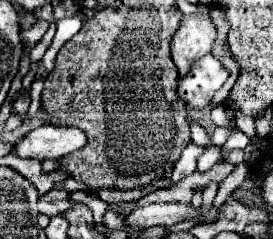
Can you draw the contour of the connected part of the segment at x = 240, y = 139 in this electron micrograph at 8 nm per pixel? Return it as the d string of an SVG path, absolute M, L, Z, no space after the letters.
M235 129L229 137L227 137L227 141L223 143L223 151L221 151L221 161L233 151L233 149L245 149L249 145L249 139L247 139L247 135L243 135L239 129Z

